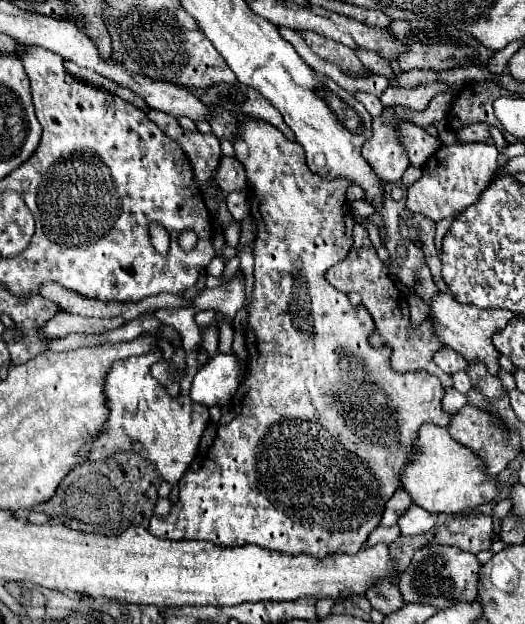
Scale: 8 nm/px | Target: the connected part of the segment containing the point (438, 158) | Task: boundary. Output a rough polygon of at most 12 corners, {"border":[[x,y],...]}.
{"border":[[495,146],[441,147],[407,189],[433,221],[473,205],[499,167]]}

